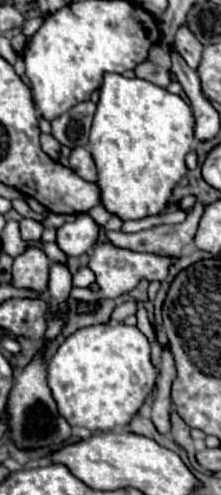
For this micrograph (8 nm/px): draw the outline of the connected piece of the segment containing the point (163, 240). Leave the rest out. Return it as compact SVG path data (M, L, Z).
M195 204L193 210L187 214L187 220L181 224L153 226L137 234L107 232L105 236L107 240L111 240L111 244L117 244L119 248L129 248L133 252L161 252L161 256L173 256L173 260L177 260L183 246L193 242L201 214L203 206Z

